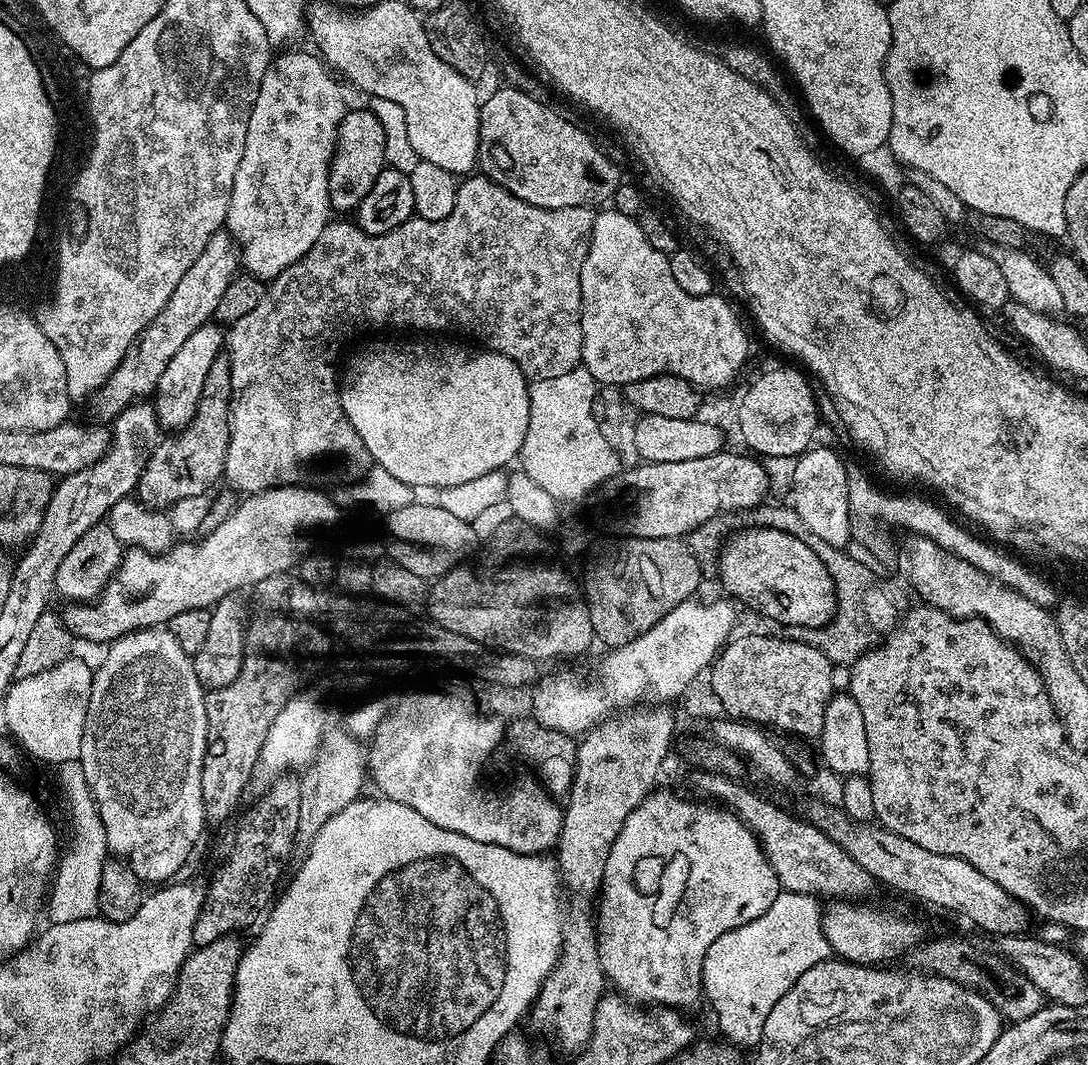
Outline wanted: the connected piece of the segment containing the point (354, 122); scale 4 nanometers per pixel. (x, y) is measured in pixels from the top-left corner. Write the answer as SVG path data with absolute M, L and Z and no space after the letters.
M368 106L345 111L340 129L336 131L336 151L332 154L332 162L328 165L328 189L330 202L338 213L351 213L370 194L374 182L385 165L384 147L386 134L382 124Z

